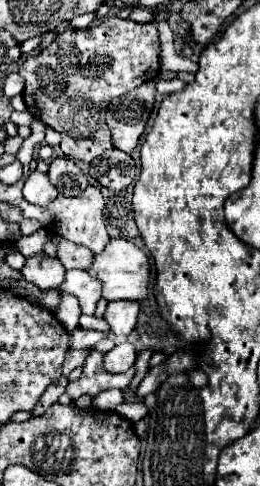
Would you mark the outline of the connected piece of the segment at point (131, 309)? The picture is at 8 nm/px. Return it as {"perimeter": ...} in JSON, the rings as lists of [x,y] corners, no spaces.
{"perimeter":[[[119,300],[119,302],[109,302],[105,310],[105,322],[109,324],[111,332],[115,336],[127,336],[137,322],[139,314],[139,304],[129,302],[129,300]]]}

